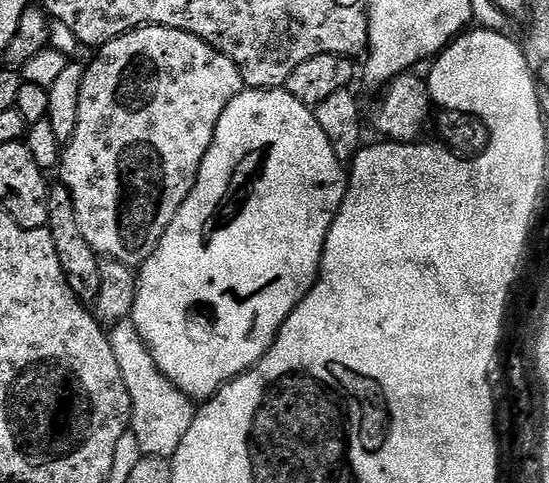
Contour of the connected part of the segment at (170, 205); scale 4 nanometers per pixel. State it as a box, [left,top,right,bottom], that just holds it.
[60,26,244,268]

